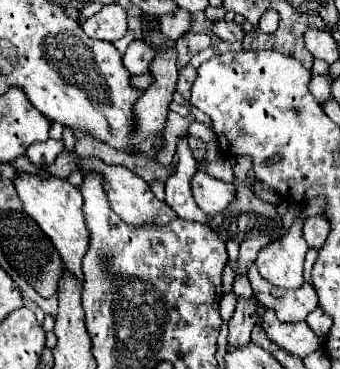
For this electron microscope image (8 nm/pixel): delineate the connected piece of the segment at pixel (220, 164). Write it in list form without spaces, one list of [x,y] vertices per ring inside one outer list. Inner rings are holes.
[[[218,156],[216,160],[212,162],[204,162],[204,164],[198,164],[198,170],[222,180],[222,182],[232,182],[234,180],[234,172],[232,172],[232,164],[228,158],[224,156]]]

